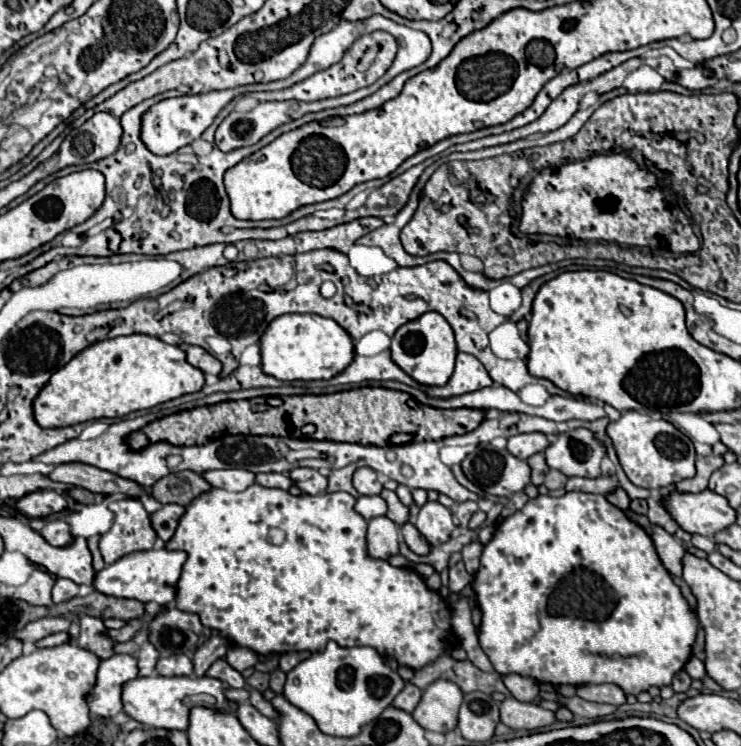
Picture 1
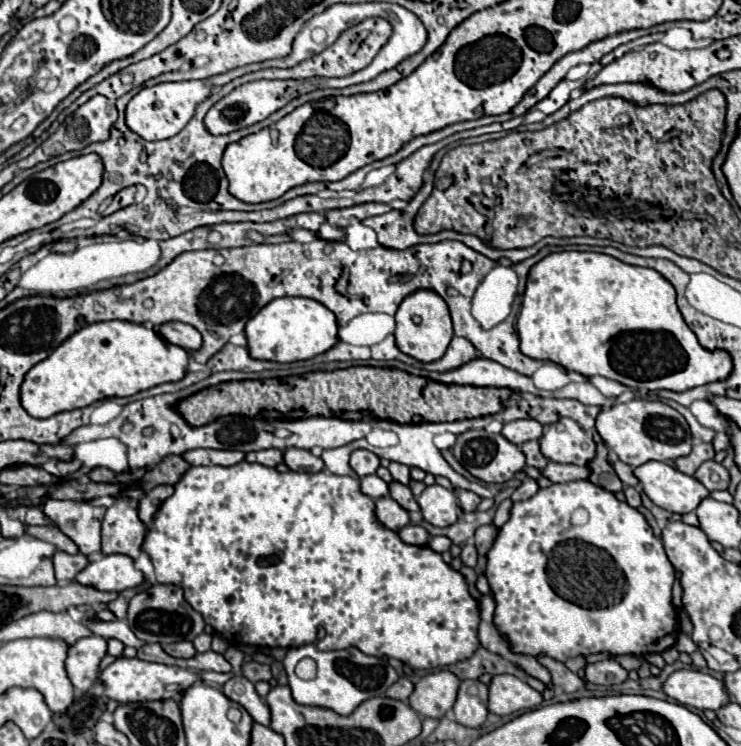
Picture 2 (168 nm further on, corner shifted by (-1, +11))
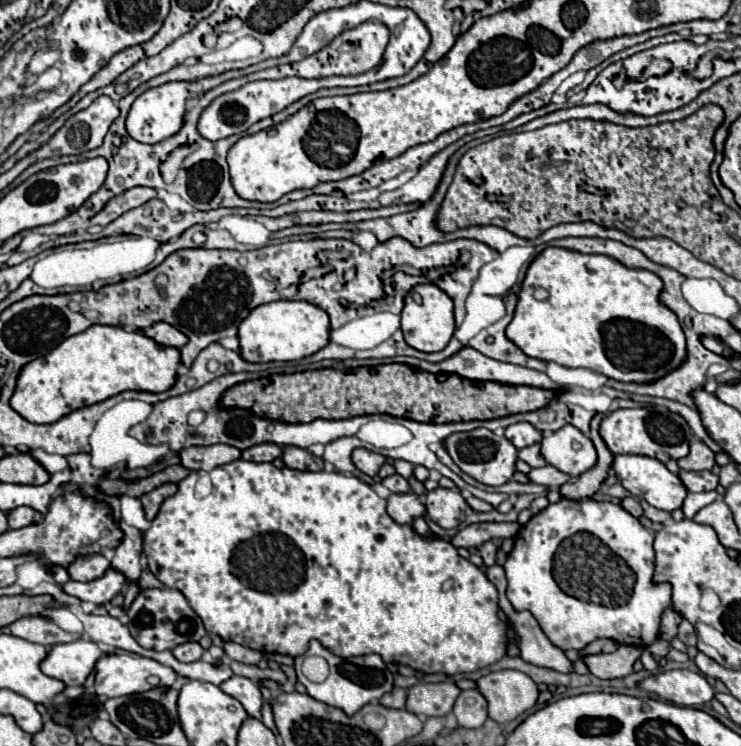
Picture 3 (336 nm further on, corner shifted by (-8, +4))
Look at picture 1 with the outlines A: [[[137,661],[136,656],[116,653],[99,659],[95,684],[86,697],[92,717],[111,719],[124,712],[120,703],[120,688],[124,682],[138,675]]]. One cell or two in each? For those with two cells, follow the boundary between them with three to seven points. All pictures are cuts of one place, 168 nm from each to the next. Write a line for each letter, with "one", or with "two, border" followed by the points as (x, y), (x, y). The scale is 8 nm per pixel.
A: one

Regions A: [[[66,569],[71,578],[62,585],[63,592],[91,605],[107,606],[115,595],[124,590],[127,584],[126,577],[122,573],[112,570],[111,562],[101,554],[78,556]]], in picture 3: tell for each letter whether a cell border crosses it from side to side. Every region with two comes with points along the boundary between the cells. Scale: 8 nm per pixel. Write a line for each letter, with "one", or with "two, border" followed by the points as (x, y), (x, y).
A: two, border (110, 569), (98, 578), (89, 581), (70, 580)

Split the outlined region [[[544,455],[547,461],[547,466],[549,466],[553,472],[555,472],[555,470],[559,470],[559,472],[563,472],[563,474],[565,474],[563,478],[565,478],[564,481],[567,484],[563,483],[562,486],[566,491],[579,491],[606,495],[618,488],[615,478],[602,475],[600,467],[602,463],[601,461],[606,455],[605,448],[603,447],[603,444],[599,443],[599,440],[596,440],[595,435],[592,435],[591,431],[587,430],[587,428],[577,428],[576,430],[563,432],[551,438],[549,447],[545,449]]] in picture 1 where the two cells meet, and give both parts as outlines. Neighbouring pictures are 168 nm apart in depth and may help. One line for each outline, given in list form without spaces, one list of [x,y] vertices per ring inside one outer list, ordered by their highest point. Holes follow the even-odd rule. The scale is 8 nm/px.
[[[577,428],[551,438],[544,455],[547,466],[563,472],[563,478],[595,478],[602,475],[601,461],[606,454],[590,430]]]
[[[599,475],[595,478],[571,477],[565,478],[567,484],[562,486],[566,491],[588,492],[592,494],[606,495],[618,488],[618,484],[613,477]]]

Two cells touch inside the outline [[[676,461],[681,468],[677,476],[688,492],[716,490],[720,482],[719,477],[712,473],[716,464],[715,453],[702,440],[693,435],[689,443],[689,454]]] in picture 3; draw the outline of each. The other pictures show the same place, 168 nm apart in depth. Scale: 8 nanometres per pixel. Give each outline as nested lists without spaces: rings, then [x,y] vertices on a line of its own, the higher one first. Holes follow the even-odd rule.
[[[691,437],[689,443],[689,454],[683,458],[679,458],[677,466],[684,471],[712,471],[715,466],[715,453],[713,453],[707,445],[699,438]]]
[[[679,470],[677,474],[681,484],[685,486],[688,492],[699,493],[708,490],[716,490],[718,486],[719,477],[712,473],[712,471],[684,471]]]

